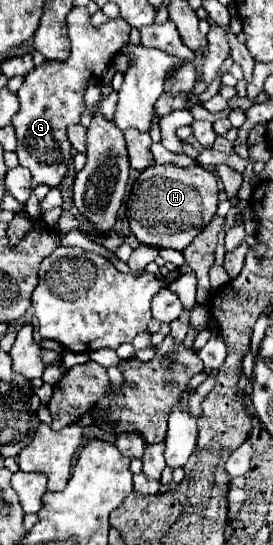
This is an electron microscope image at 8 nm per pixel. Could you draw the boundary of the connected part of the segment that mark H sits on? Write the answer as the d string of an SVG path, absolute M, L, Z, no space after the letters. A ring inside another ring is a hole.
M176 164L148 166L132 186L126 202L126 214L134 236L148 246L184 250L212 220L218 206L218 178L192 164L188 168Z

